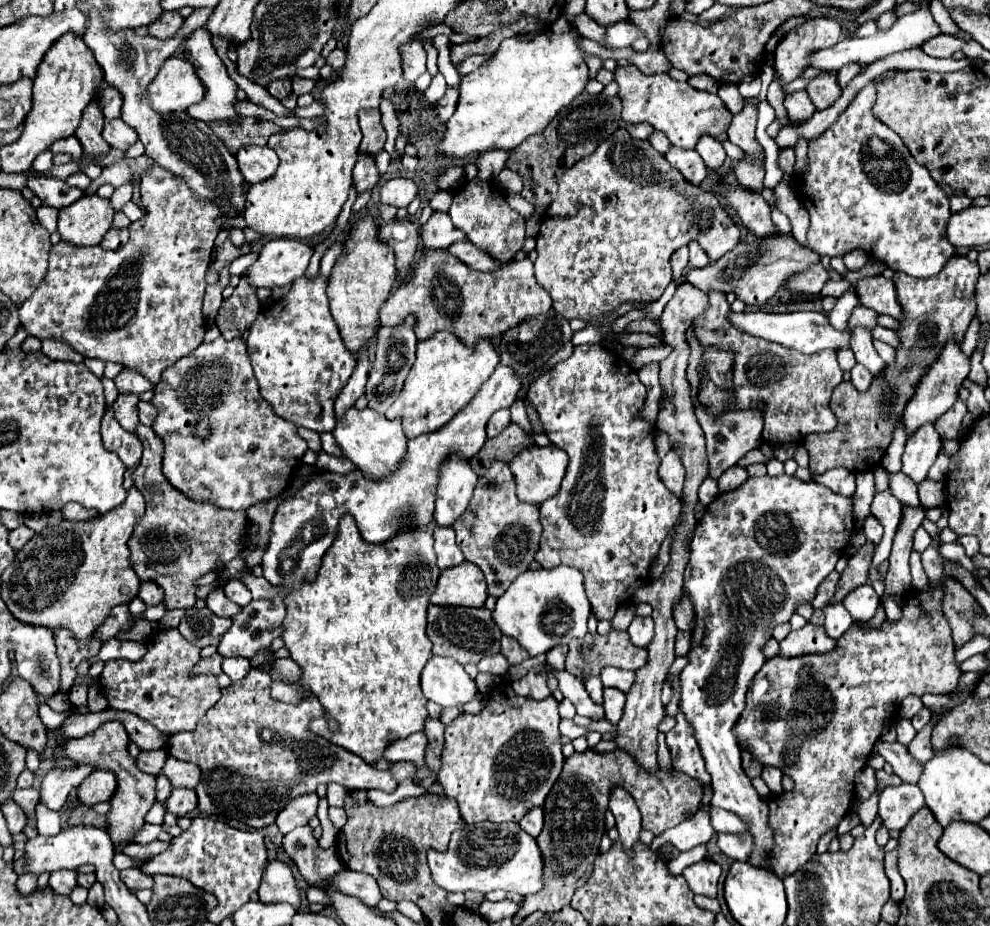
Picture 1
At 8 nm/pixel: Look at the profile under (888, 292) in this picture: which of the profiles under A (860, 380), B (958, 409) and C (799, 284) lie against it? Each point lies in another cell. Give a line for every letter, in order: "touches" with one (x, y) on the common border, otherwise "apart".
A: apart
B: apart
C: apart

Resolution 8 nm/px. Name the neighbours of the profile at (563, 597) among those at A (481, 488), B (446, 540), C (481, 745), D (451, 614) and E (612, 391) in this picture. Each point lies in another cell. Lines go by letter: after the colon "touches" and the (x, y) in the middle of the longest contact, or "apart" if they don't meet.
A: touches (511, 583)
B: apart
C: apart
D: touches (496, 623)
E: touches (581, 575)

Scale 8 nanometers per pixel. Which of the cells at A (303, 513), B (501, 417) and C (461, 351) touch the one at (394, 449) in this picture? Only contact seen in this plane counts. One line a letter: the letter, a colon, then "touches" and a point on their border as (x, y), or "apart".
A: touches (389, 472)
B: apart
C: touches (400, 424)

